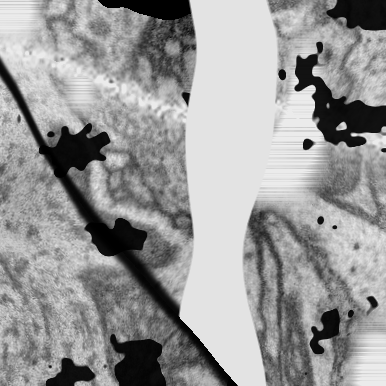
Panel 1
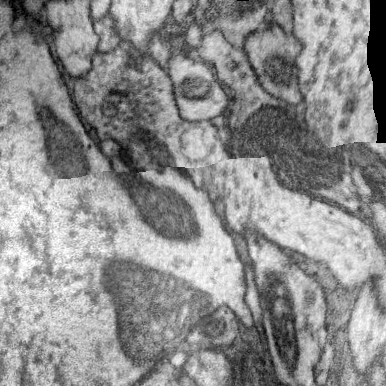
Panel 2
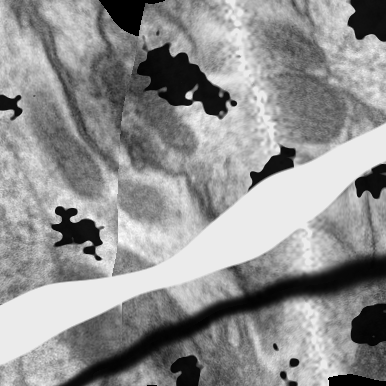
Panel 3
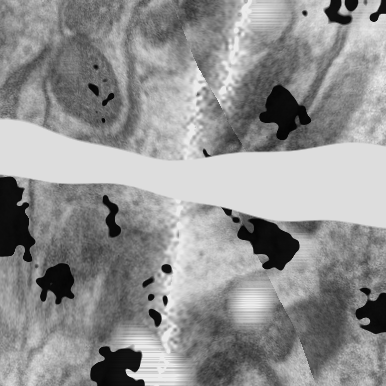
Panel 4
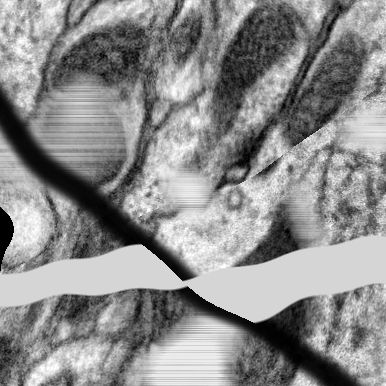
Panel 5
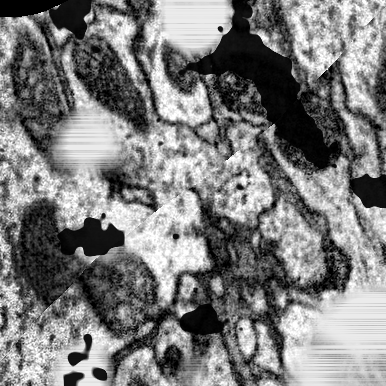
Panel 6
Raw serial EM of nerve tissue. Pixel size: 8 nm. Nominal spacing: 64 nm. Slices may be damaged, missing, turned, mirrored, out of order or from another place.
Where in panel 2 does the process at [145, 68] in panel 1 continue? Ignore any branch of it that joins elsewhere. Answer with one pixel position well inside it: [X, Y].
[158, 51]

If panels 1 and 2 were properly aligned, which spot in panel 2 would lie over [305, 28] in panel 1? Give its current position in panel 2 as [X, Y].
[258, 38]

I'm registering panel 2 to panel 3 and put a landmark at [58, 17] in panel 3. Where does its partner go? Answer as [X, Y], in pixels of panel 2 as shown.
[60, 17]

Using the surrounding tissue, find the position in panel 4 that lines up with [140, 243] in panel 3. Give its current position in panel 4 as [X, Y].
[249, 261]

